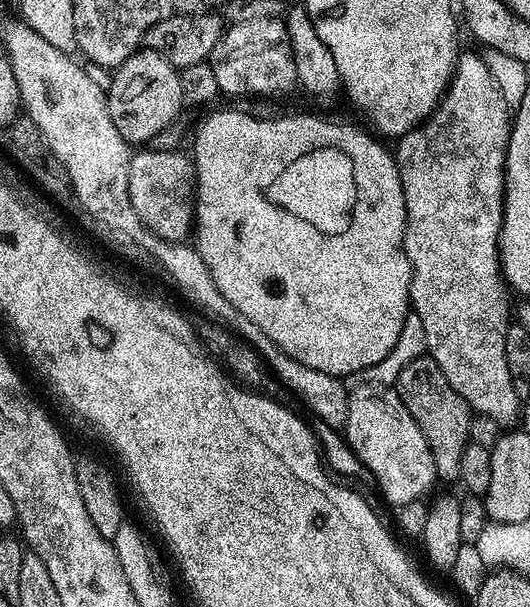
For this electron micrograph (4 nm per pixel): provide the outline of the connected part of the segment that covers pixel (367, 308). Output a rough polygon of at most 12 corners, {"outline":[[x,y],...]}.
{"outline":[[309,113],[198,124],[195,248],[342,379],[411,311],[397,158]]}

